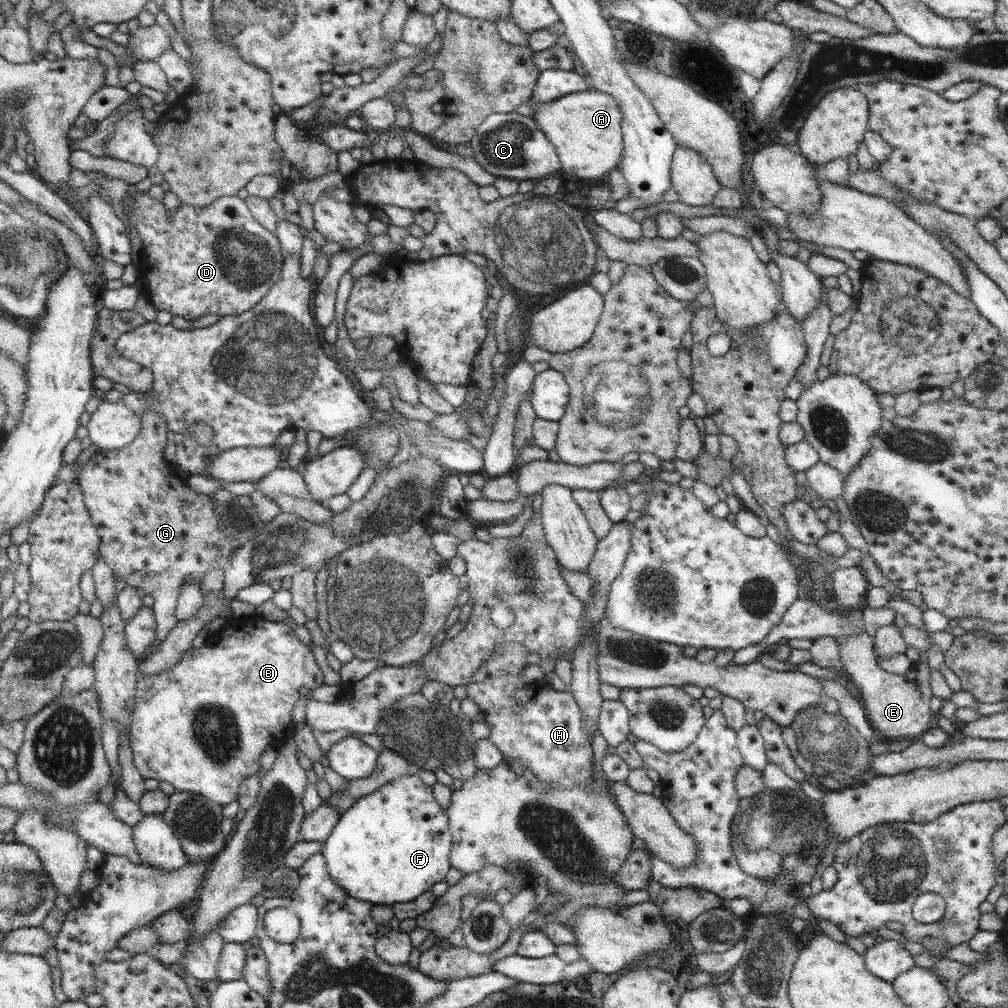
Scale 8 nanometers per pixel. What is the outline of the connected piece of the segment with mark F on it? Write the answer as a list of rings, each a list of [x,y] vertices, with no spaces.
[[[412,771],[358,798],[349,809],[342,812],[327,840],[323,842],[320,853],[325,858],[330,877],[351,898],[392,905],[413,901],[427,888],[442,886],[443,876],[449,872],[451,848],[449,819],[433,797],[432,787],[425,785],[417,773]]]

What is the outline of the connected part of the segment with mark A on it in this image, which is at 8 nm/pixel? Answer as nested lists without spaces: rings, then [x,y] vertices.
[[[588,88],[583,92],[566,94],[547,104],[537,102],[531,110],[538,130],[557,148],[558,160],[565,173],[585,180],[599,180],[620,164],[624,149],[623,112],[609,94]]]

